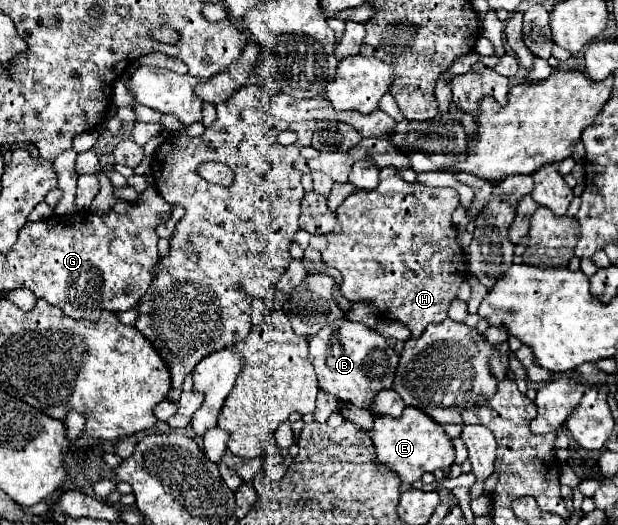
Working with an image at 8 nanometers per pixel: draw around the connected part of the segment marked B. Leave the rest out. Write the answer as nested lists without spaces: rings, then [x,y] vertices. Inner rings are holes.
[[[335,319],[317,335],[309,337],[309,361],[315,367],[321,391],[331,393],[343,403],[369,409],[373,417],[379,417],[381,413],[373,409],[373,401],[379,391],[393,387],[399,355],[367,325],[349,319]]]

